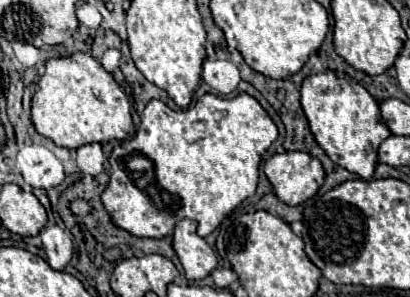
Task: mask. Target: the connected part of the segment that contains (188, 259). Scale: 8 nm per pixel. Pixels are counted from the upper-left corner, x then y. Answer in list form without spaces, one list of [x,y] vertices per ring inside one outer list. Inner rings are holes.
[[[183,219],[173,233],[173,249],[185,269],[187,279],[205,279],[215,267],[217,257],[203,237],[197,235],[197,223]]]

